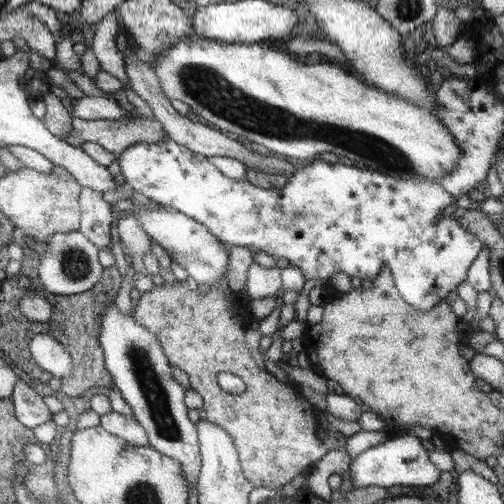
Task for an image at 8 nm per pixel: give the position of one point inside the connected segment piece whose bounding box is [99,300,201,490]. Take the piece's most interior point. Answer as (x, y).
(134, 357)

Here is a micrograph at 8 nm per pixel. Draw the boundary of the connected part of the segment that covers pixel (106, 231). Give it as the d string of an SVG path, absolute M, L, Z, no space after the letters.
M84 186L81 188L79 198L81 208L79 232L99 250L110 248L112 242L110 238L113 219L111 204L104 201L102 195L102 192Z

